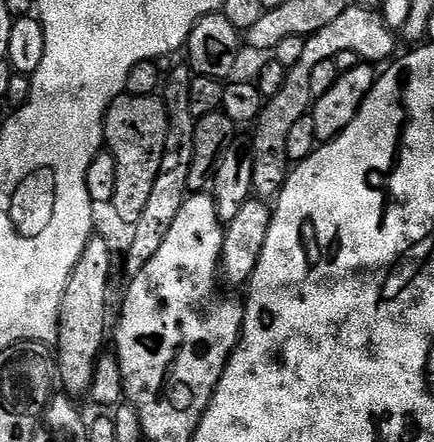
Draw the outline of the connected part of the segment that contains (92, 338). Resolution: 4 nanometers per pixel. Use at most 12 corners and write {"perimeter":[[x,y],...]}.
{"perimeter":[[91,237],[60,301],[56,379],[85,396],[108,343],[110,247]]}

